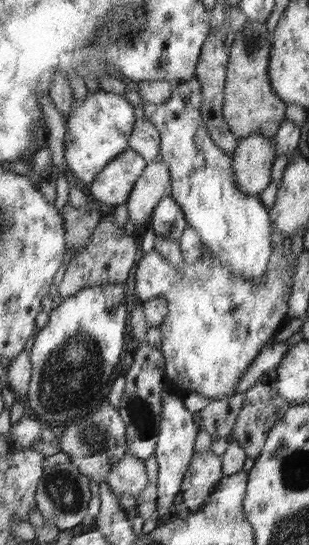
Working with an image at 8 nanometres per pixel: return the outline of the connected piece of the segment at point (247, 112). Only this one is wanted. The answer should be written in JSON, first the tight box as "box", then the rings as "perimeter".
{"box":[223,16,286,140],"perimeter":[[[246,16],[246,22],[240,32],[231,38],[231,55],[227,69],[225,85],[226,101],[223,105],[223,116],[226,118],[234,135],[244,140],[251,133],[261,133],[265,137],[277,135],[285,123],[286,102],[274,91],[269,78],[269,63],[272,53],[272,41],[266,38],[264,21],[252,21]]]}

